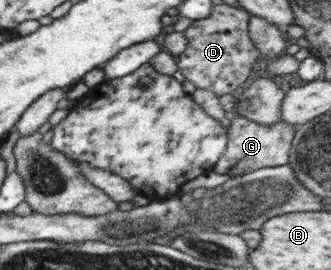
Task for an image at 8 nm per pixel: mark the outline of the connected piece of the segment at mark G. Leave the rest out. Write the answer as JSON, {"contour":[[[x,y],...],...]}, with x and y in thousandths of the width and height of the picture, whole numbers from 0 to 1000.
{"contour":[[[719,426],[683,463],[689,533],[668,589],[650,604],[650,644],[692,644],[695,656],[734,656],[764,630],[798,626],[801,615],[855,615],[873,604],[876,559],[888,533],[894,485],[885,463],[855,452],[825,463],[792,463],[746,433]]]}

